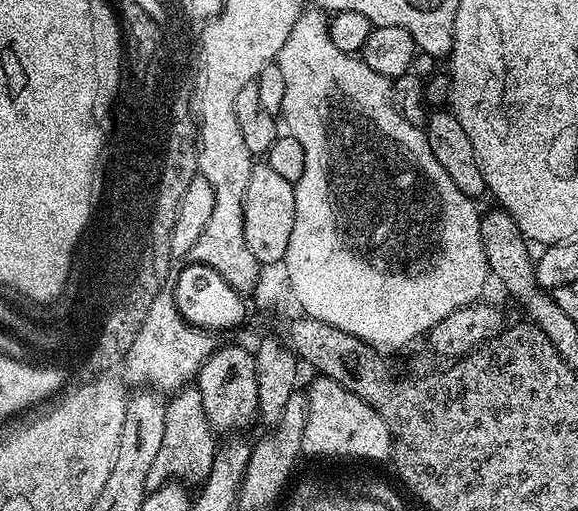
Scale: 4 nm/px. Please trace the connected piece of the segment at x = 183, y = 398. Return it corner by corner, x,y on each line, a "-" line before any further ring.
196,386
180,389
166,403
163,442
159,445
159,454
147,474
146,489
154,490
165,484
190,482
189,480
204,482
211,474
218,447
218,437
203,410
203,394

